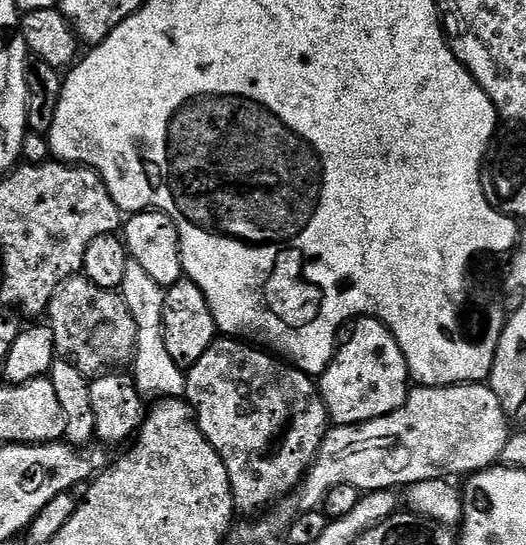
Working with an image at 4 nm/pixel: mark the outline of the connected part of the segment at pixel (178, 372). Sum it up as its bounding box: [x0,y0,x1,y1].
[119,262,186,400]

